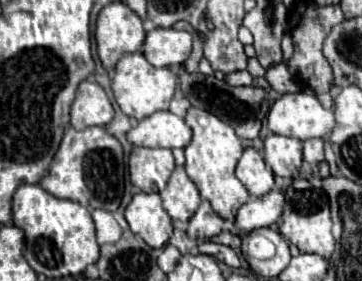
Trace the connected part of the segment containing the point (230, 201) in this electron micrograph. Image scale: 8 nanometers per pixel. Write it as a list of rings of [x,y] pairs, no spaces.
[[[189,107],[185,121],[193,129],[193,139],[185,147],[185,157],[187,157],[185,169],[187,169],[187,175],[197,185],[201,197],[211,203],[213,211],[219,217],[223,217],[225,221],[233,223],[235,221],[235,213],[249,199],[249,193],[247,193],[245,185],[235,177],[235,165],[237,165],[239,157],[243,155],[243,143],[235,135],[231,125],[219,121],[213,113],[207,113],[203,109]]]

